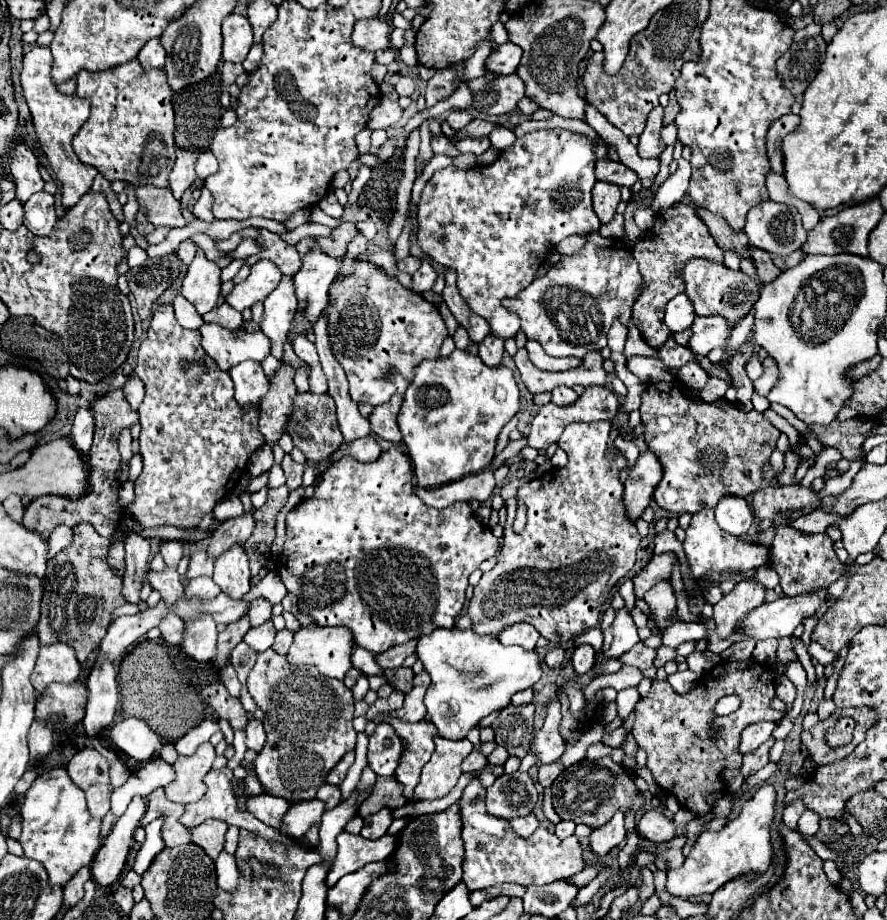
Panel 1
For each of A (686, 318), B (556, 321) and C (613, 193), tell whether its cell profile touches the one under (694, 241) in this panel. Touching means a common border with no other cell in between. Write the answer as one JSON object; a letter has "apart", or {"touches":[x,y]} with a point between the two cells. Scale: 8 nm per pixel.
{"A":{"touches":[664,309]},"B":{"touches":[641,279]},"C":"apart"}

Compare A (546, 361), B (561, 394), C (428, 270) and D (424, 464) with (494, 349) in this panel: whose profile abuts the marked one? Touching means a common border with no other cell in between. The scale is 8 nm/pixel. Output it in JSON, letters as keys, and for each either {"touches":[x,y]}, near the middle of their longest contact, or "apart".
{"A":"apart","B":"apart","C":"apart","D":{"touches":[486,363]}}

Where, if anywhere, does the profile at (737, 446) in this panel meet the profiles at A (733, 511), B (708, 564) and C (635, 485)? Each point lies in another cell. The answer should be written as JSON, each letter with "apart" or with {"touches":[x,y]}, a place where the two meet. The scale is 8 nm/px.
{"A":{"touches":[728,493]},"B":{"touches":[703,509]},"C":{"touches":[661,470]}}

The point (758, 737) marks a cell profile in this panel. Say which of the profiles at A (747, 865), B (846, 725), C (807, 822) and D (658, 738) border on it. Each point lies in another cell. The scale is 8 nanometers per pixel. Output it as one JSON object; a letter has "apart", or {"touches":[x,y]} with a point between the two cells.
{"A":"apart","B":"apart","C":"apart","D":{"touches":[746,727]}}

